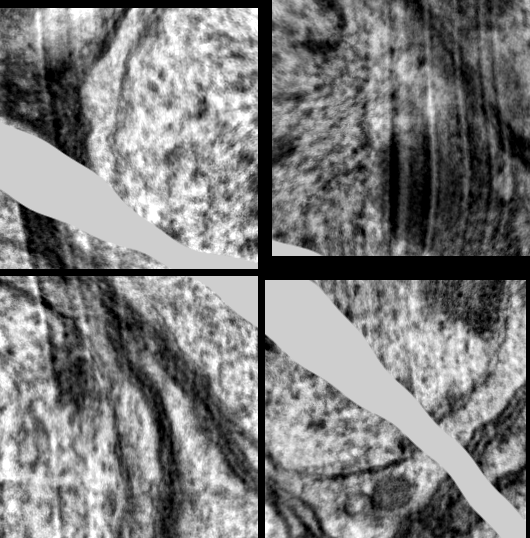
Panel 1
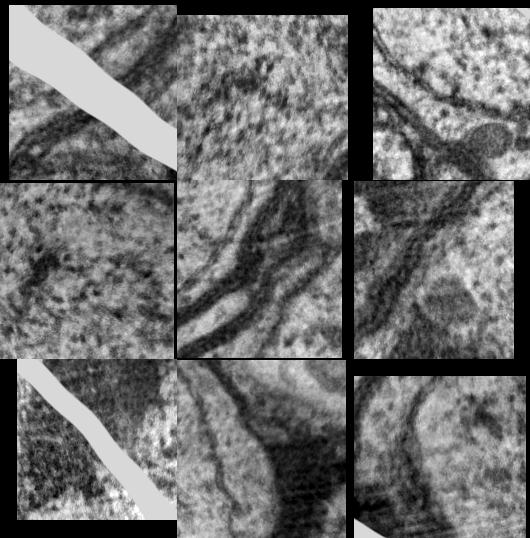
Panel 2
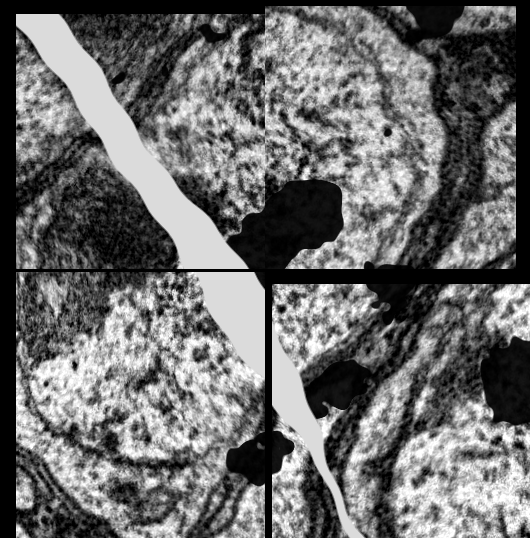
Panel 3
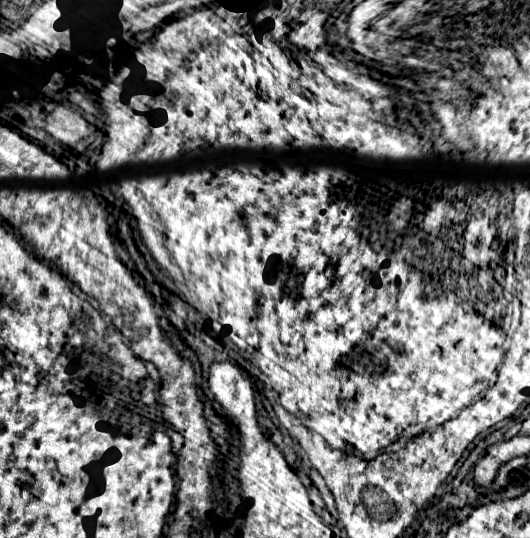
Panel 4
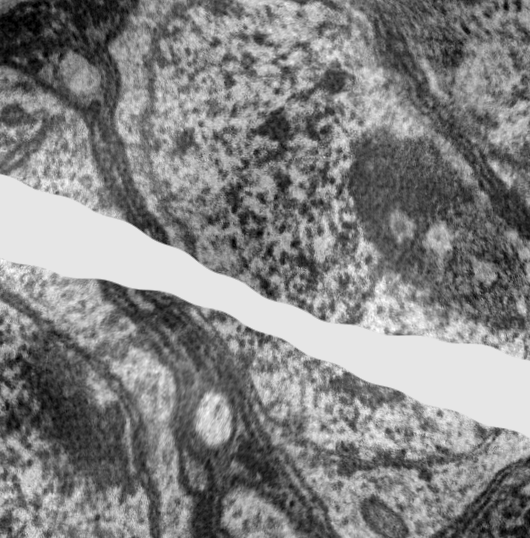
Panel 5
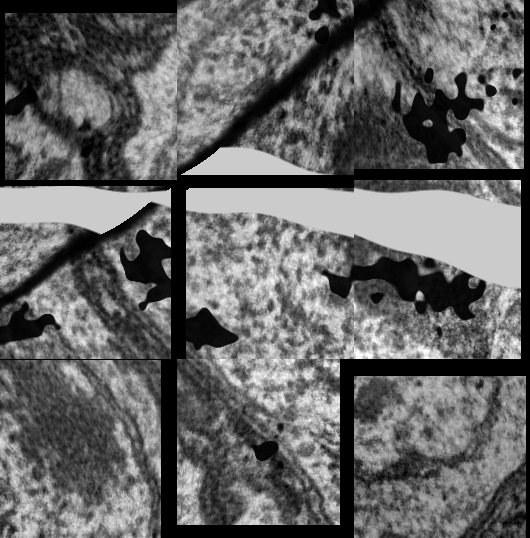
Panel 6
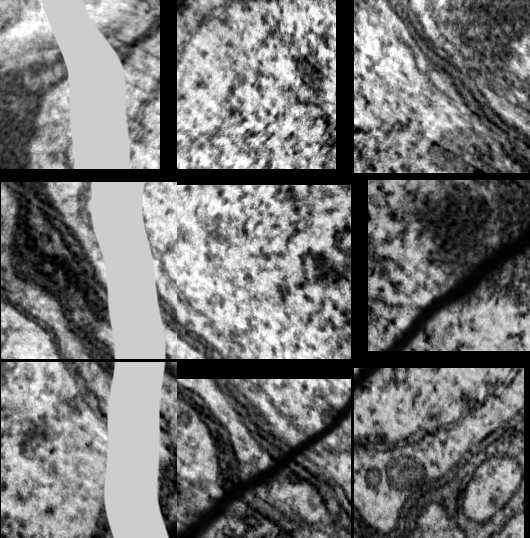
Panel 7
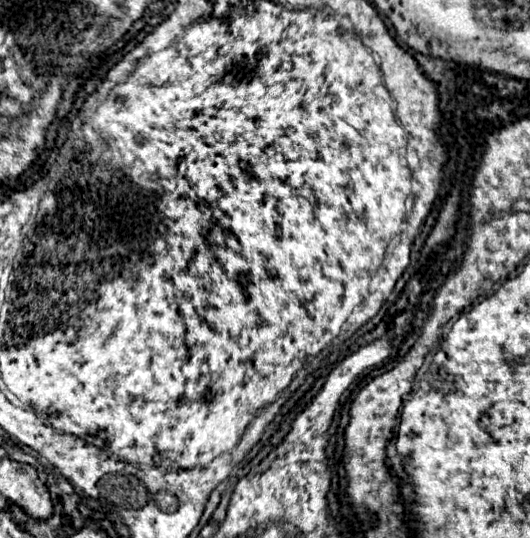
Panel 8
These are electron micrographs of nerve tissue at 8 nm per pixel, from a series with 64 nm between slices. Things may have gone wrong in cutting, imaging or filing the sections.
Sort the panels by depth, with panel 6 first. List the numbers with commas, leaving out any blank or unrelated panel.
6, 5, 4, 3, 1, 8, 7, 2

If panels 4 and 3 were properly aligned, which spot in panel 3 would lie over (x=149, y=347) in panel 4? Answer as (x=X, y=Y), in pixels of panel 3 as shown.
(x=420, y=347)

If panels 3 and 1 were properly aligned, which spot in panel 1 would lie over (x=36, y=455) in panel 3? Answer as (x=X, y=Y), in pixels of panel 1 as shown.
(x=480, y=424)

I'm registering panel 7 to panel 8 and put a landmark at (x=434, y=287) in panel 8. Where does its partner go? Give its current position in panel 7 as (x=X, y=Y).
(x=68, y=293)

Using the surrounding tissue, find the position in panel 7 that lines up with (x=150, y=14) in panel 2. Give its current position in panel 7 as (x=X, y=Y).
(x=276, y=415)

